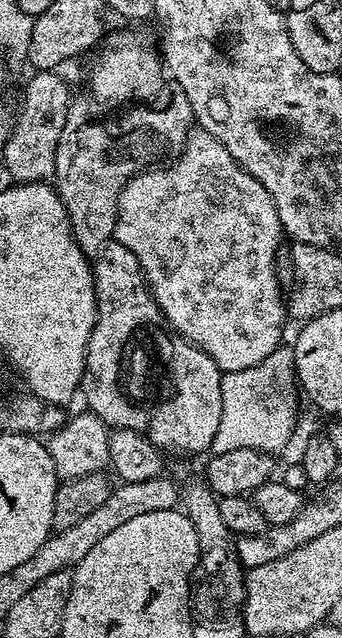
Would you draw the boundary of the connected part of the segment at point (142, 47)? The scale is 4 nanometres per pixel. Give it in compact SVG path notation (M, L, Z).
M125 28L122 32L110 31L104 37L103 43L96 49L97 57L93 60L93 96L97 100L106 100L109 104L125 106L130 102L149 102L153 95L161 88L163 77L163 60L158 49L141 32L132 32Z

